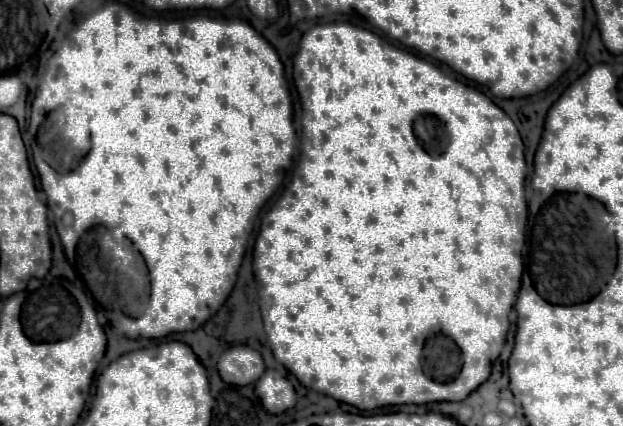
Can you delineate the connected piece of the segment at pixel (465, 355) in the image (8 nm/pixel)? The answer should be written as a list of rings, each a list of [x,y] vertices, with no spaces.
[[[333,22],[314,26],[302,35],[300,40],[300,50],[294,58],[294,70],[292,70],[292,78],[289,79],[289,89],[294,101],[296,129],[300,133],[300,162],[298,162],[298,176],[290,182],[283,192],[282,196],[276,200],[276,204],[268,214],[262,214],[255,222],[255,230],[257,225],[259,229],[253,232],[248,241],[252,259],[252,272],[258,284],[258,297],[261,306],[262,320],[264,320],[264,332],[268,336],[270,348],[274,358],[284,364],[286,370],[290,370],[296,380],[320,394],[326,394],[338,402],[356,406],[358,410],[374,410],[380,406],[394,406],[394,404],[430,404],[430,402],[458,402],[464,400],[470,392],[474,392],[480,384],[484,384],[490,378],[492,366],[499,357],[502,346],[505,342],[508,328],[510,328],[510,320],[508,314],[514,306],[518,291],[521,287],[522,278],[522,246],[524,246],[524,230],[526,230],[526,218],[528,218],[528,210],[526,210],[525,185],[526,181],[530,181],[534,172],[533,160],[528,162],[525,159],[525,145],[520,140],[520,134],[514,126],[514,122],[482,92],[478,92],[476,88],[466,86],[464,82],[458,82],[454,78],[450,78],[448,74],[444,74],[440,68],[436,68],[432,62],[426,62],[422,58],[416,58],[416,55],[400,50],[396,46],[390,46],[386,42],[382,42],[380,36],[376,36],[374,32],[366,30],[360,26],[355,26],[347,22]]]

